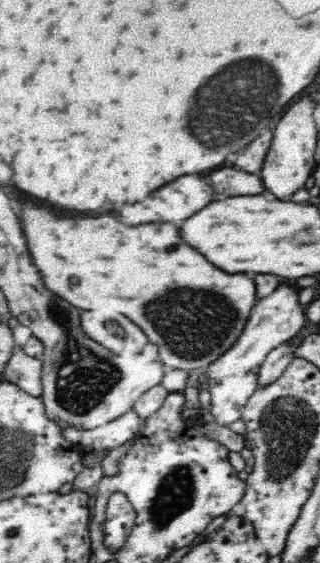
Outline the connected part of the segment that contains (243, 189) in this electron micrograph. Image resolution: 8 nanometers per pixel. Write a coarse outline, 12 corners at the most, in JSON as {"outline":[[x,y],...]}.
{"outline":[[225,168],[211,174],[223,196],[267,192],[262,174]]}

